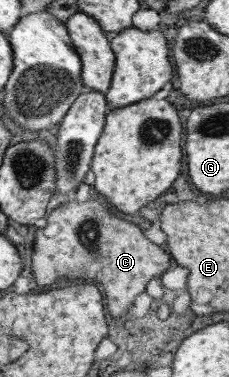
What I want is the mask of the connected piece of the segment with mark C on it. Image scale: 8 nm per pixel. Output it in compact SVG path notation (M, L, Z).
M69 196L66 204L60 204L48 217L42 228L36 228L33 236L33 248L31 251L31 274L36 286L52 287L56 281L64 279L80 279L78 282L91 282L104 288L106 309L112 319L119 319L130 309L134 297L155 277L168 269L169 255L158 245L147 240L142 230L132 222L116 221L116 217L108 211L108 203L100 196L98 199L88 198L84 202L76 202L73 196Z

